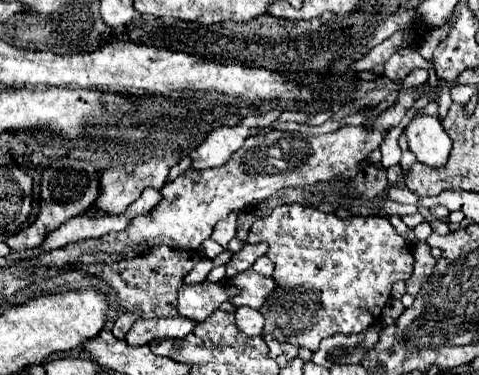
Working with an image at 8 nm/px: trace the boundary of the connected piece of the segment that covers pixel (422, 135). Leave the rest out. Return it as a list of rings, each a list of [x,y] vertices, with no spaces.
[[[417,117],[405,127],[409,149],[417,161],[429,167],[443,167],[449,159],[451,139],[443,131],[439,117]]]

